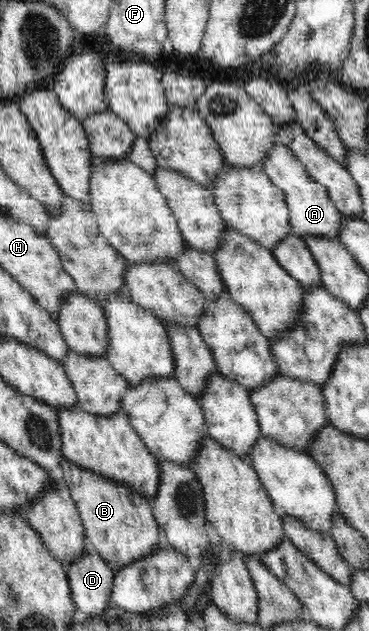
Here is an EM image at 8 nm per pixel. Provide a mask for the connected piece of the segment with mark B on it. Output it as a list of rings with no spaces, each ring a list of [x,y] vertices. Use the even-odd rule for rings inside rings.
[[[68,459],[61,460],[58,472],[70,490],[81,520],[86,538],[112,570],[129,566],[139,558],[145,558],[159,550],[163,541],[159,523],[152,513],[152,505],[142,494],[132,488],[85,470]]]

